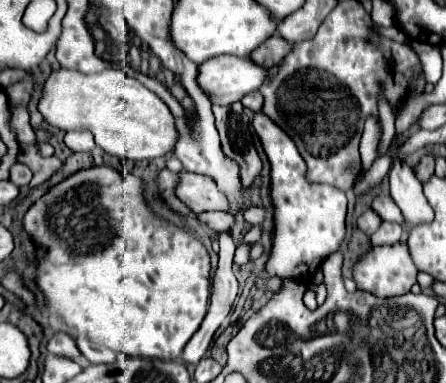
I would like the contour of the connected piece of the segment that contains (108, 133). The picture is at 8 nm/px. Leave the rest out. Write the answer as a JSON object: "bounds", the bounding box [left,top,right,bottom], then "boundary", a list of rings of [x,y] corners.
{"bounds":[38,68,176,160],"boundary":[[[64,68],[52,72],[44,84],[38,110],[48,124],[60,130],[92,132],[104,152],[120,158],[152,160],[170,154],[172,146],[176,146],[176,120],[168,106],[122,70],[104,70],[90,76]]]}

